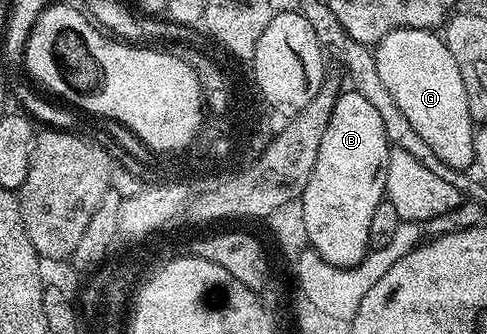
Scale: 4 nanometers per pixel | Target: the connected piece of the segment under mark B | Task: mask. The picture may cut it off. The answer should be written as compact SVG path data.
M343 91L332 110L332 118L328 118L316 166L300 197L300 228L305 239L334 268L356 266L371 249L368 226L376 206L386 195L391 147L375 107L362 94Z

